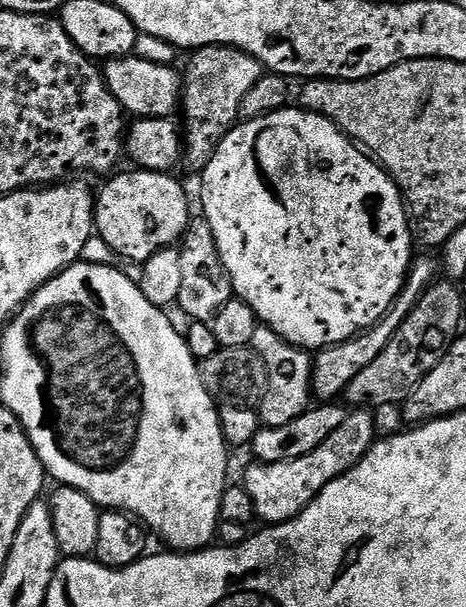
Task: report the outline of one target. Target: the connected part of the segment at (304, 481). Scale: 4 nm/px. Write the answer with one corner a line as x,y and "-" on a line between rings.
366,409
351,410
344,425
340,425
340,429
336,429
336,433
332,433
324,445
316,445
312,453
296,457
296,461
251,462
251,467
246,471
244,486
254,498
255,516
259,520
263,519
261,522
266,525
287,523
288,520
295,519
328,484
336,481
336,477
352,470
376,442
374,419
370,415
373,414

